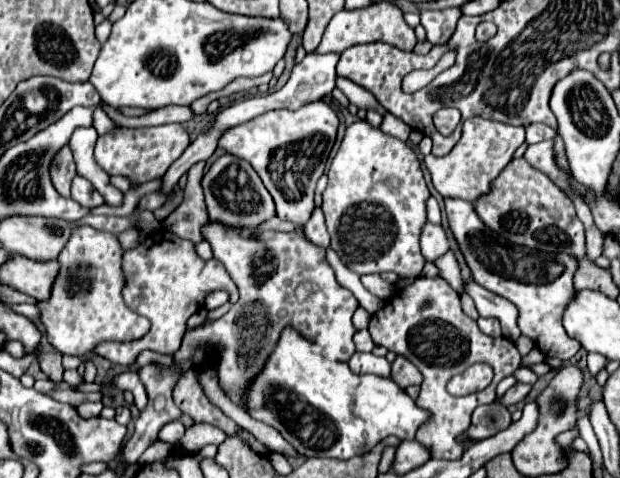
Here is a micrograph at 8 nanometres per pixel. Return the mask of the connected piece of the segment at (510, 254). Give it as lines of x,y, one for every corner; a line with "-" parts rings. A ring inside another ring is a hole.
445,199
445,211
449,229
465,257
467,267
471,269
473,281
485,287
487,291
511,301
517,311
517,325
525,337
529,337
543,355
569,361
579,349
579,341
567,337
561,317
567,301
571,301
573,275
577,261
565,253
543,253
523,245
507,245
507,241
491,231
477,215
473,203
459,199
-
483,233
483,235
481,235

